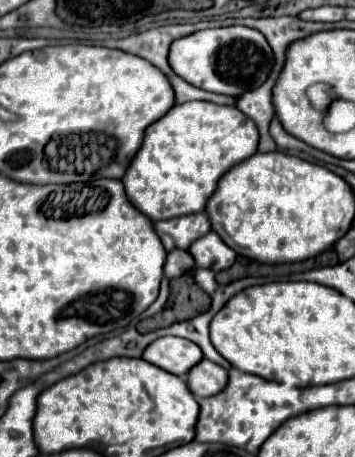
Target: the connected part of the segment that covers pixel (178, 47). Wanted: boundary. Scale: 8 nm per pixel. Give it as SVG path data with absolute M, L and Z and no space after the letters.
M229 26L201 30L175 40L171 44L169 64L183 80L197 88L239 98L241 94L259 88L267 80L275 64L275 56L259 30L247 26Z

